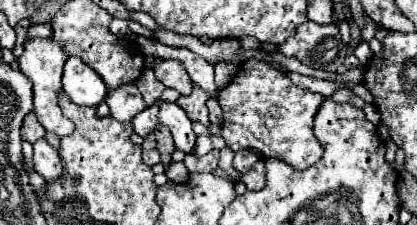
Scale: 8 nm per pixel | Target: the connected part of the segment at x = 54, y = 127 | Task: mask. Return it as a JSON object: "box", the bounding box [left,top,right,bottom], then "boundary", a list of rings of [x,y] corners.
{"box":[18,38,74,138],"boundary":[[[50,38],[46,40],[30,40],[26,42],[24,46],[24,54],[18,58],[18,64],[20,64],[20,70],[32,80],[34,84],[34,112],[38,116],[38,122],[52,134],[64,138],[68,134],[74,132],[74,122],[70,122],[60,106],[58,106],[58,100],[60,100],[60,92],[62,92],[62,68],[64,68],[64,62],[66,62],[66,54],[62,50],[60,44],[52,42]]]}

